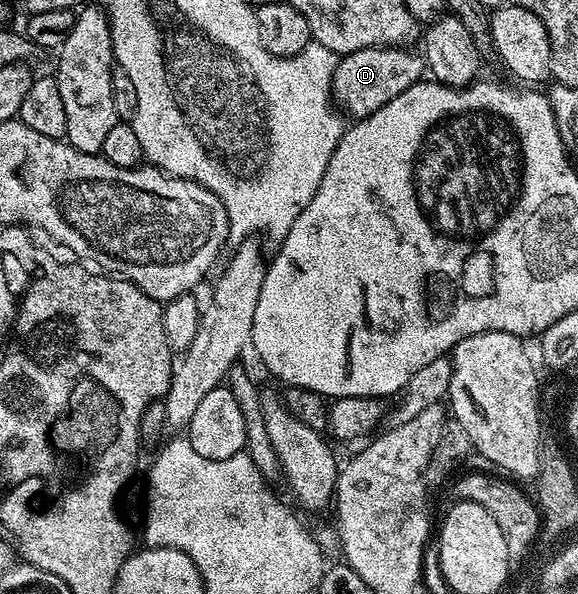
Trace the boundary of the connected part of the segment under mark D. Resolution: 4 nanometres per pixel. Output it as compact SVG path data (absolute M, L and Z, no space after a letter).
M380 46L343 54L337 60L335 75L332 76L333 100L341 110L348 110L352 118L360 120L416 85L425 71L423 56L410 52L406 47Z

